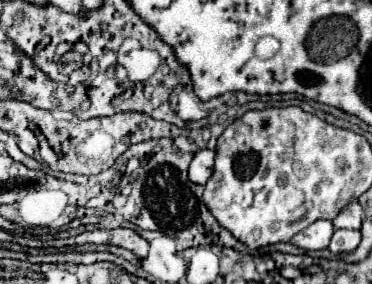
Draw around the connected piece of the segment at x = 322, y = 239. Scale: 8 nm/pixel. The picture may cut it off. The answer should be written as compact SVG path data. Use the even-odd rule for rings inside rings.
M316 221L312 225L308 225L304 231L296 233L290 243L304 249L304 251L318 251L318 249L326 249L330 243L330 237L334 233L332 221Z

